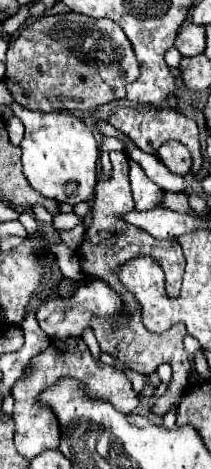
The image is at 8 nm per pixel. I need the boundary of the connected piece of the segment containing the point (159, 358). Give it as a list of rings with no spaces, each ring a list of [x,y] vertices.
[[[126,294],[126,296],[122,296],[124,298],[124,304],[126,304],[126,308],[128,308],[128,312],[130,312],[130,322],[126,324],[124,322],[124,326],[120,328],[114,328],[112,330],[112,326],[106,322],[106,320],[102,320],[102,318],[96,318],[96,320],[92,320],[92,330],[94,330],[94,334],[96,334],[96,338],[98,338],[98,342],[100,342],[100,348],[102,348],[102,352],[108,352],[108,354],[114,354],[118,360],[122,360],[130,370],[134,370],[134,372],[154,372],[160,364],[170,364],[172,366],[172,380],[170,380],[170,384],[168,384],[168,390],[164,392],[164,396],[160,396],[160,400],[156,402],[156,406],[152,408],[152,412],[154,412],[154,416],[164,416],[164,414],[168,414],[176,404],[178,404],[178,400],[182,398],[182,394],[184,394],[184,390],[186,390],[186,386],[188,386],[188,372],[190,372],[190,368],[192,368],[192,364],[190,364],[190,358],[188,358],[188,354],[186,354],[186,350],[184,350],[184,336],[186,336],[186,326],[184,324],[174,324],[170,330],[166,330],[166,332],[162,332],[162,334],[154,334],[154,332],[148,332],[146,328],[144,328],[144,324],[142,324],[142,318],[140,318],[140,308],[136,306],[136,300],[134,300],[134,294]]]

